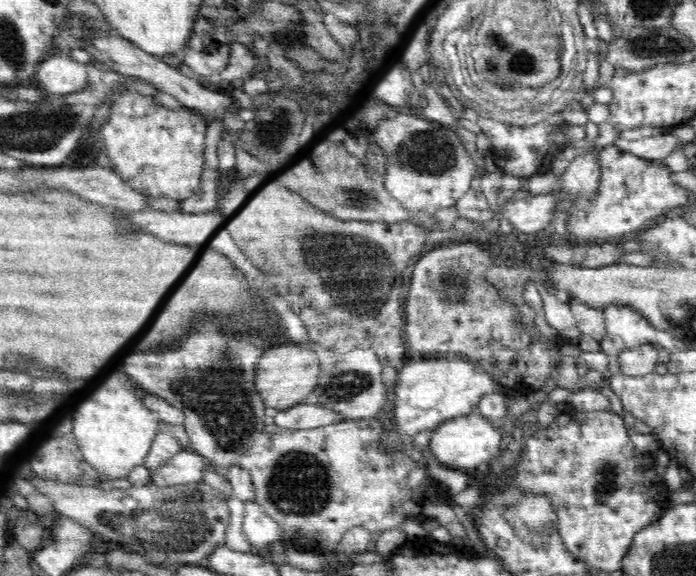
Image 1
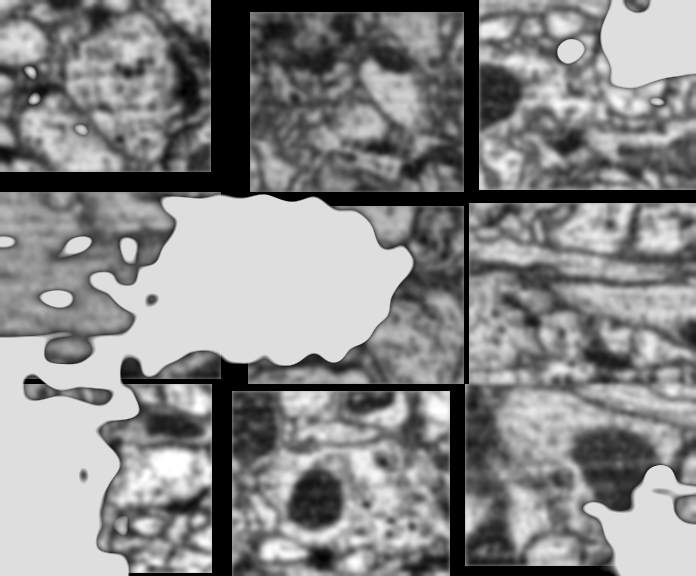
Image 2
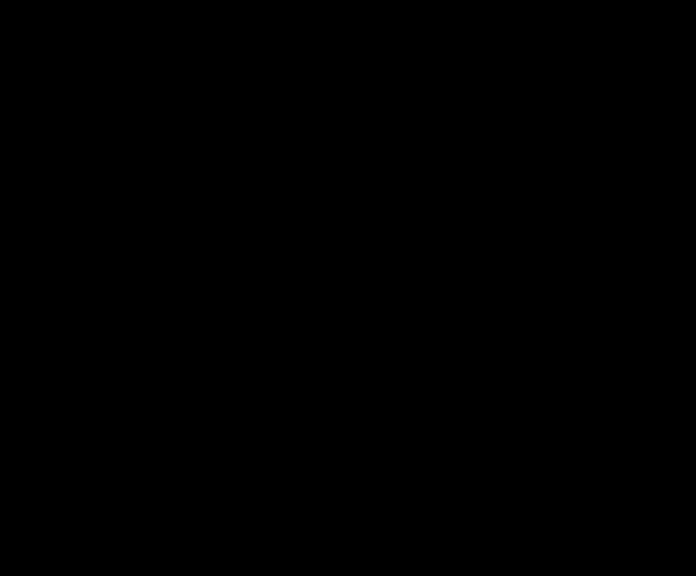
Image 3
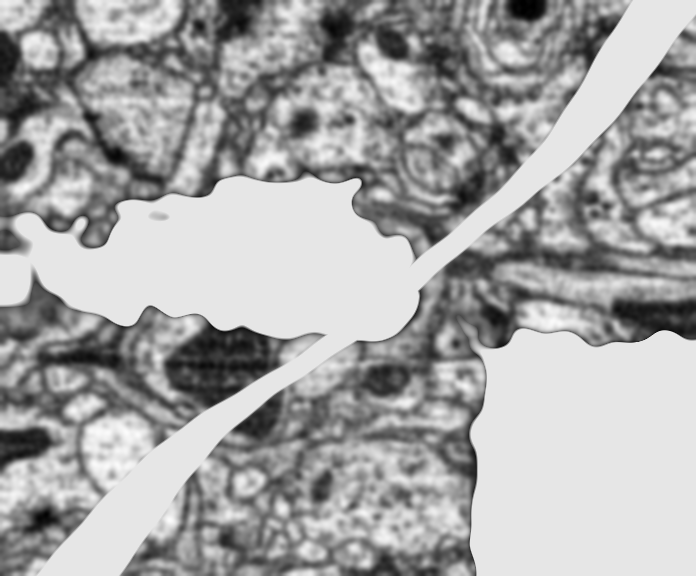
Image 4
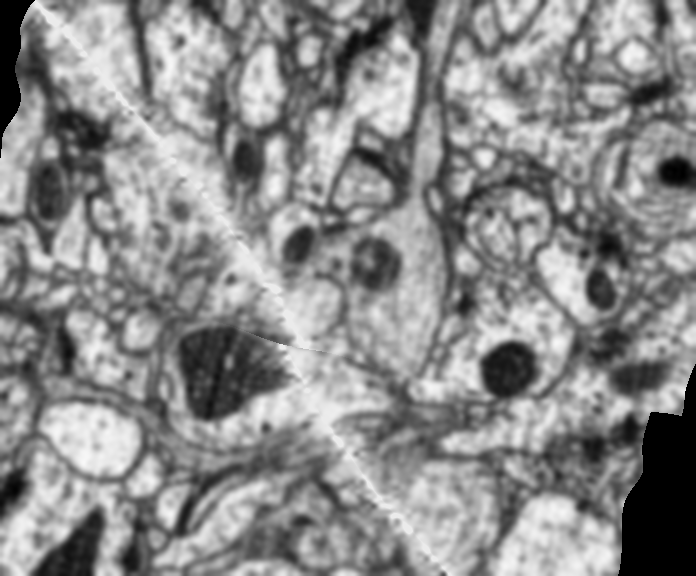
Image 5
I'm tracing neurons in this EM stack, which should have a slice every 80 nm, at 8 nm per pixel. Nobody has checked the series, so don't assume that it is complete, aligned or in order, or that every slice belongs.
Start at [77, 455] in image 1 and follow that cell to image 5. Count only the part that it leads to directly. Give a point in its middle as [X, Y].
[60, 539]

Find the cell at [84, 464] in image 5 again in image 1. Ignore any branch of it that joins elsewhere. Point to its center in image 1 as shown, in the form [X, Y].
[114, 430]

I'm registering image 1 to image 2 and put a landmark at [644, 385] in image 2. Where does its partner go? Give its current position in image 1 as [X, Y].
[383, 191]

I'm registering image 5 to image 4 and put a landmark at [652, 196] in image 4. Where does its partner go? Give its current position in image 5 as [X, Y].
[535, 38]

